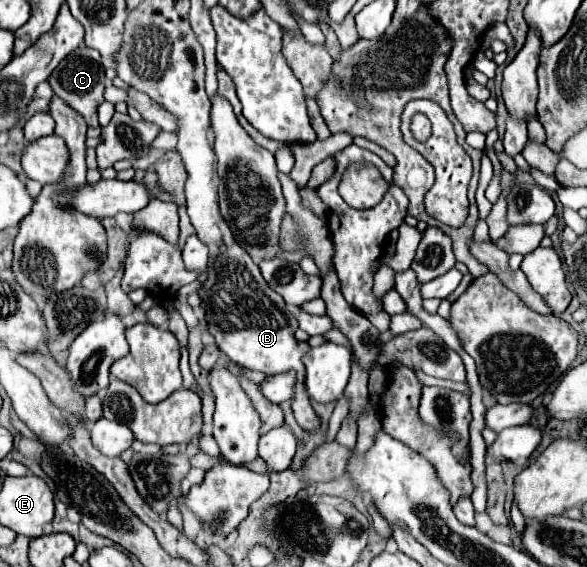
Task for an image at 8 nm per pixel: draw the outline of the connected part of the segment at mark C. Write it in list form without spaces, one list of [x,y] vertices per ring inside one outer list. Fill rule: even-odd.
[[[80,45],[52,71],[48,81],[50,81],[50,87],[52,87],[54,95],[60,97],[64,103],[68,103],[68,107],[78,111],[84,117],[88,127],[98,127],[96,109],[104,101],[102,93],[104,93],[104,83],[106,83],[104,67],[100,65],[100,53],[98,51]]]

